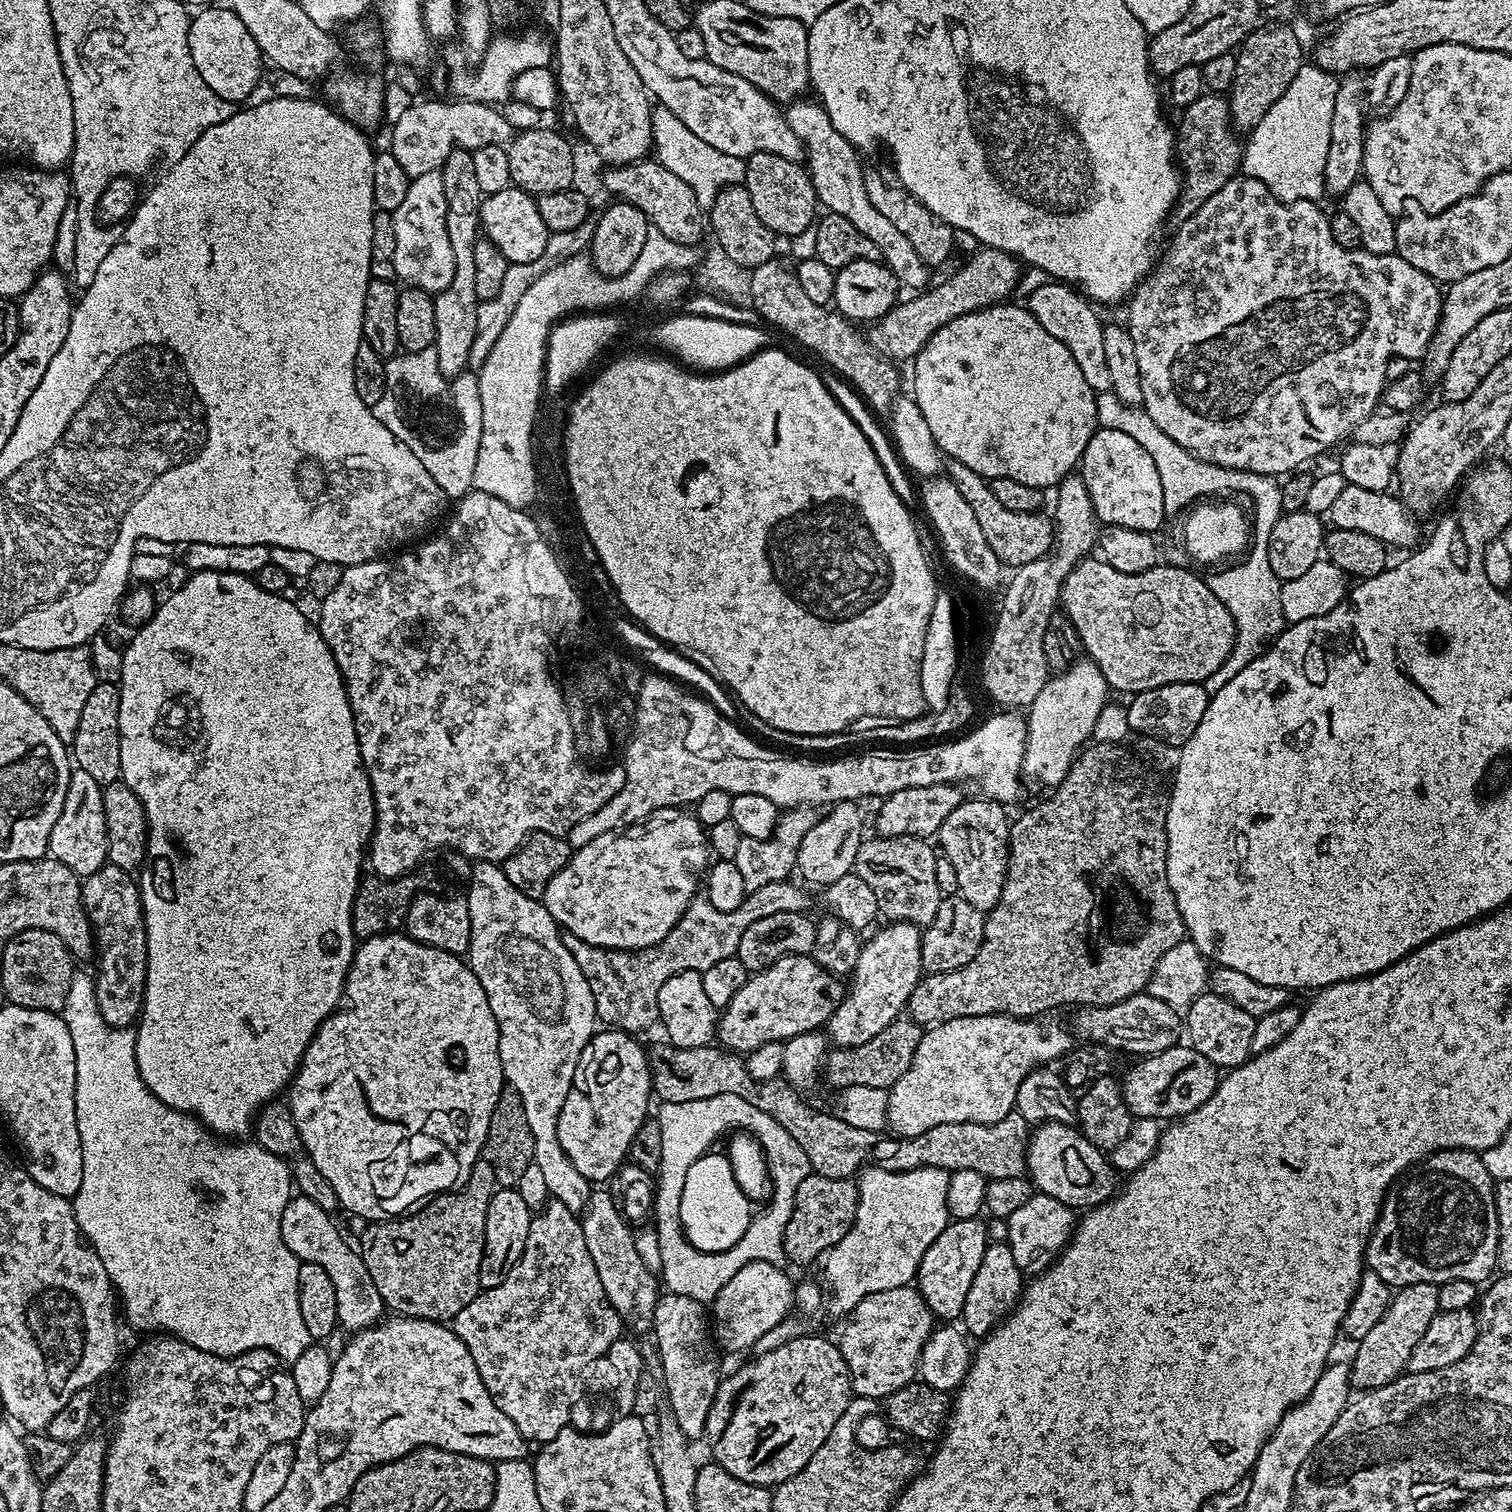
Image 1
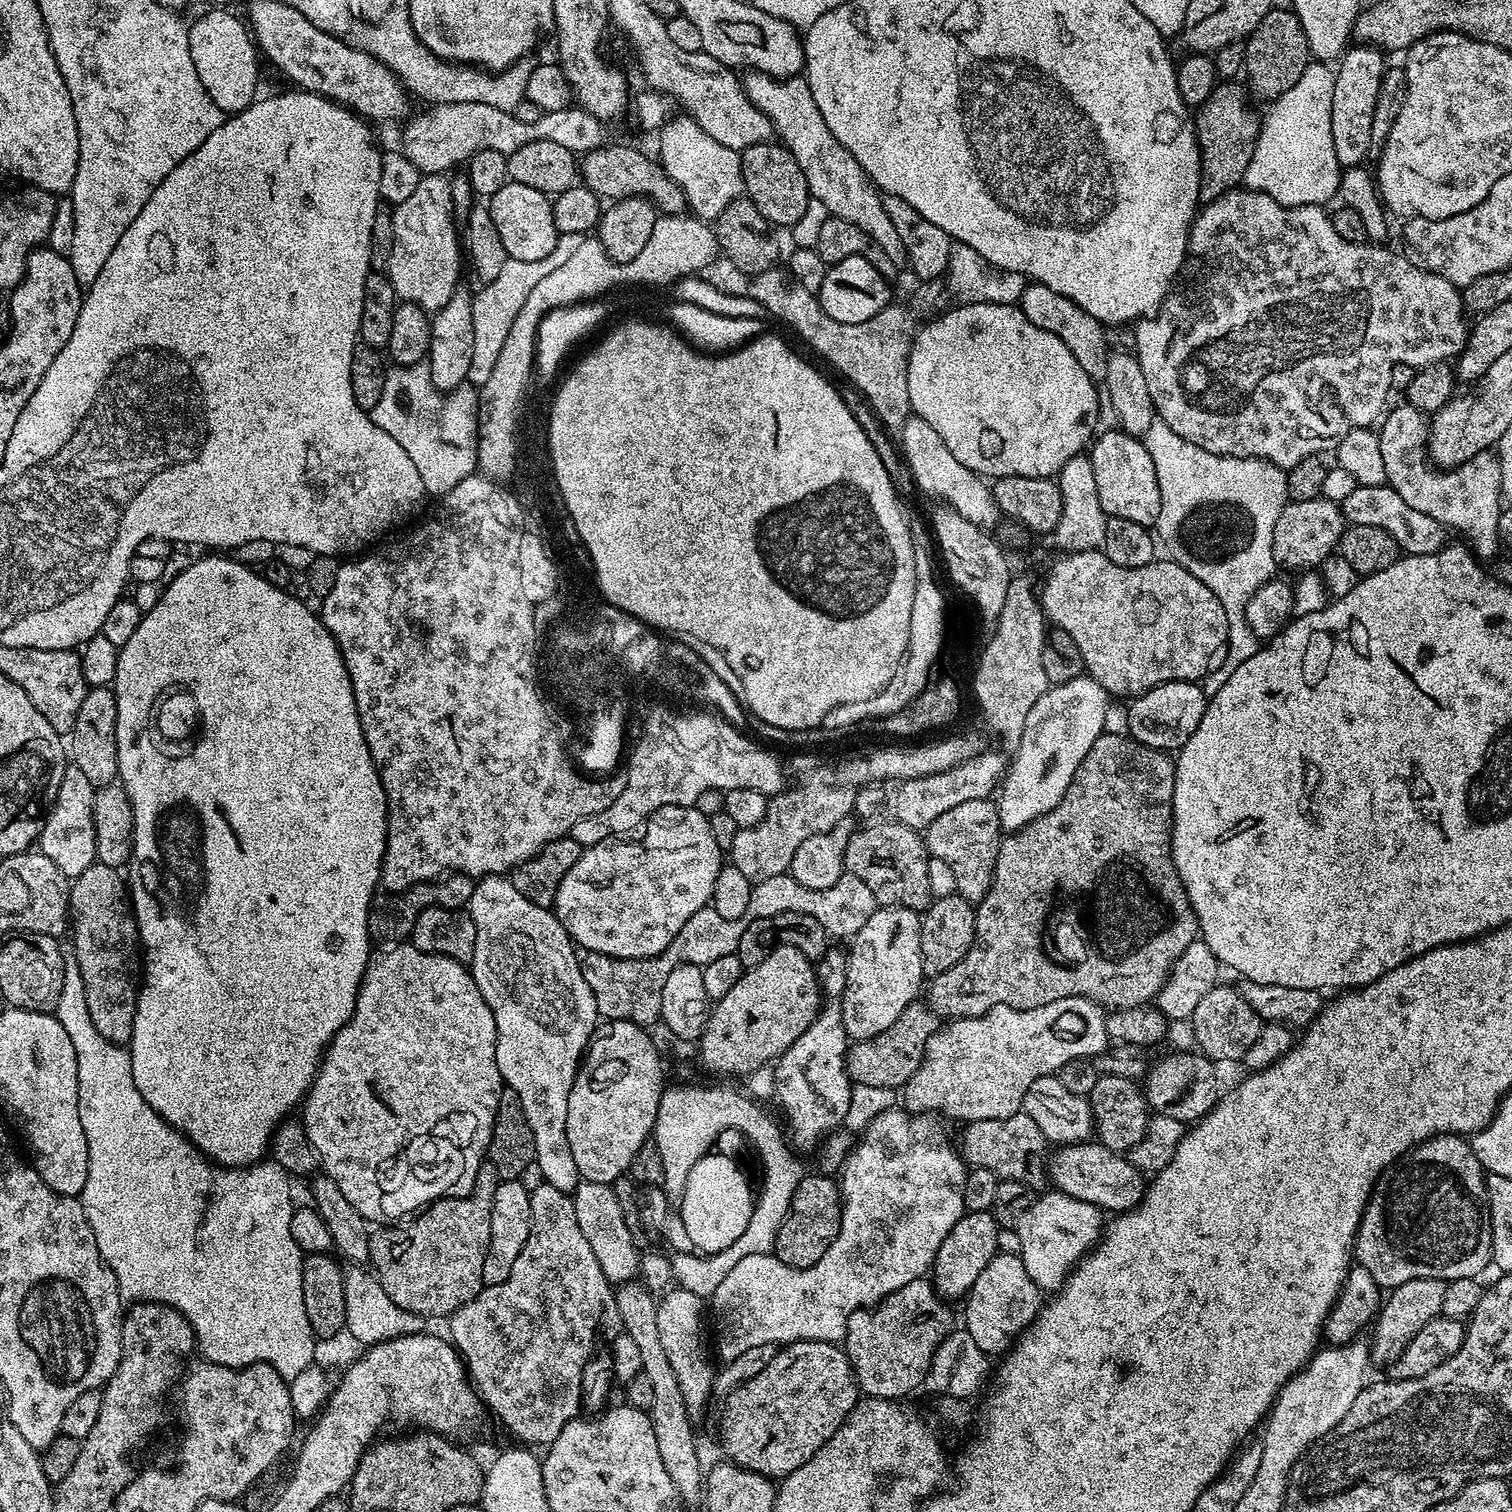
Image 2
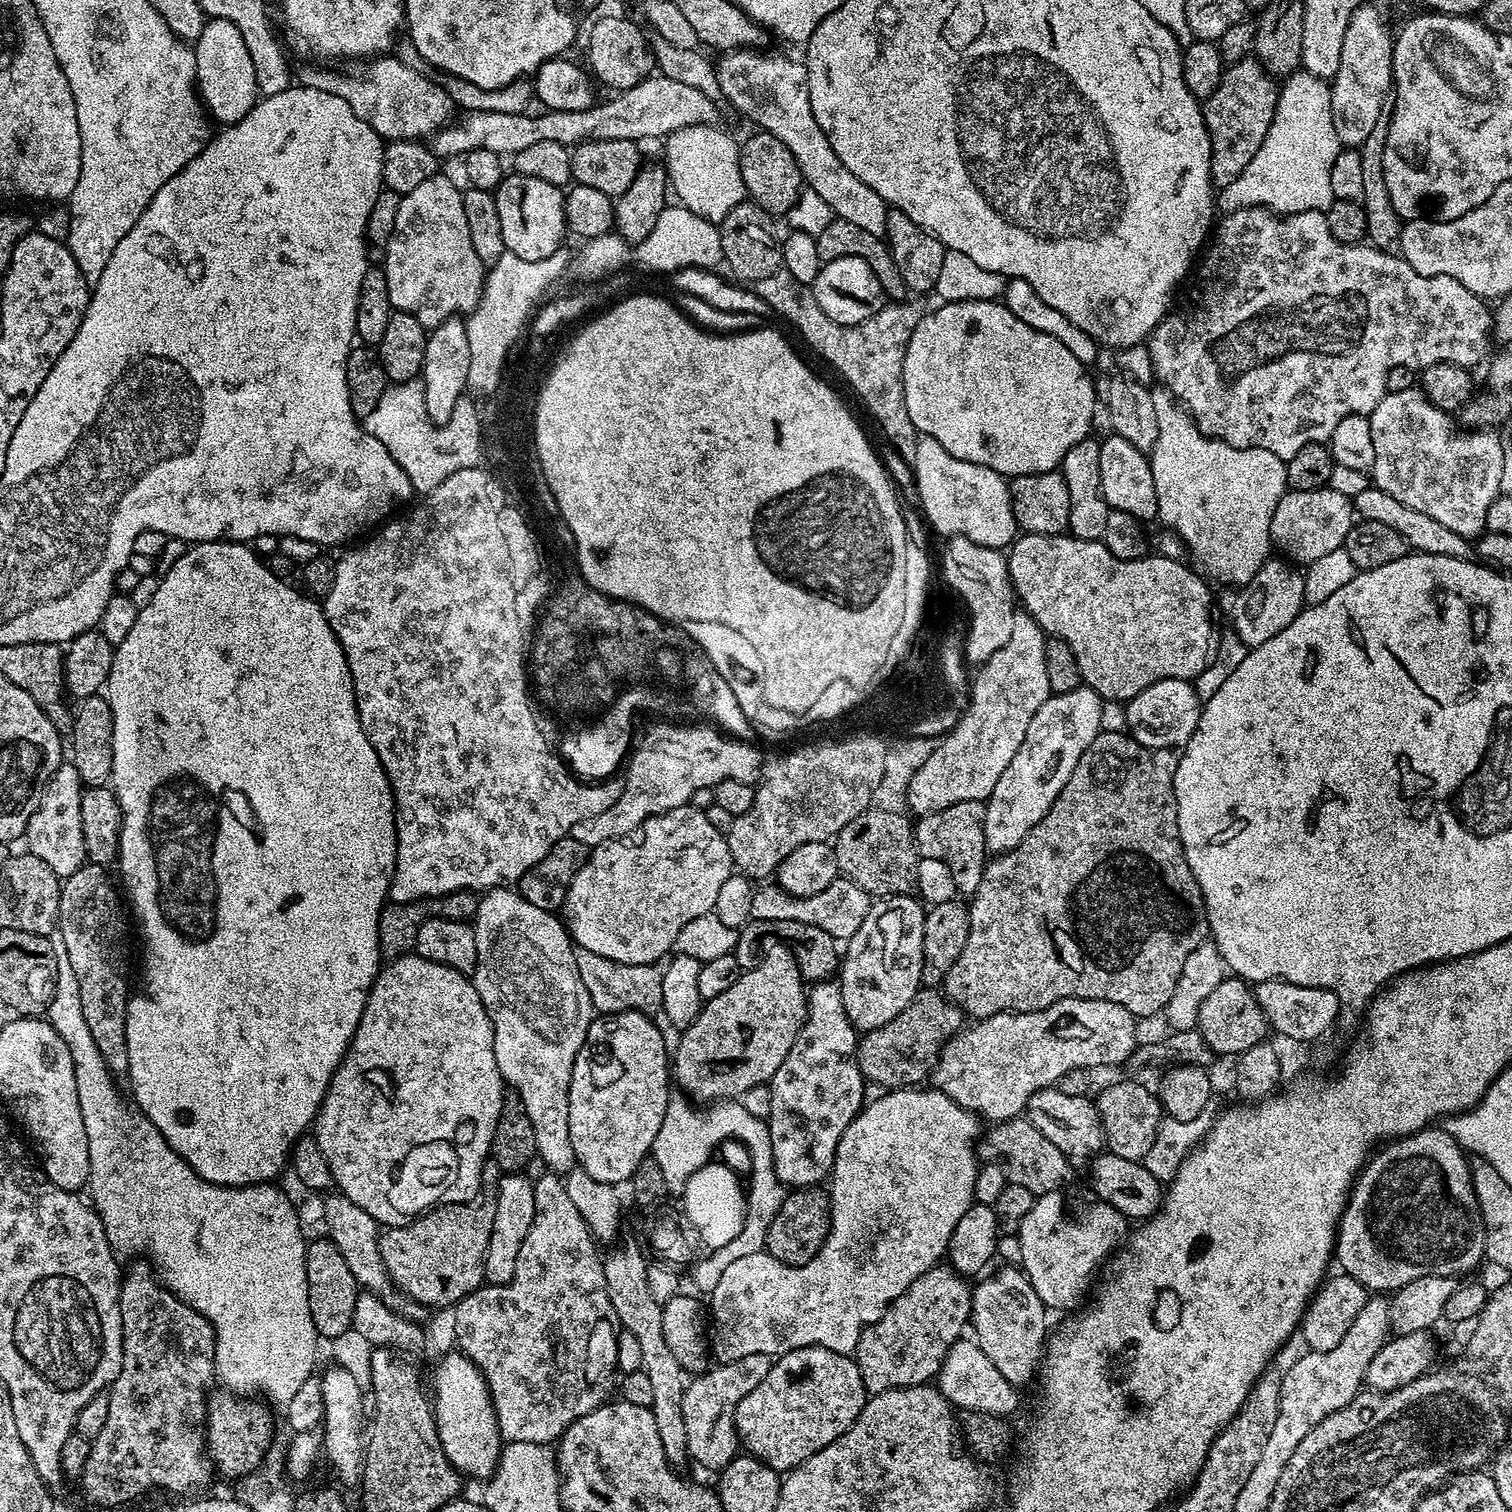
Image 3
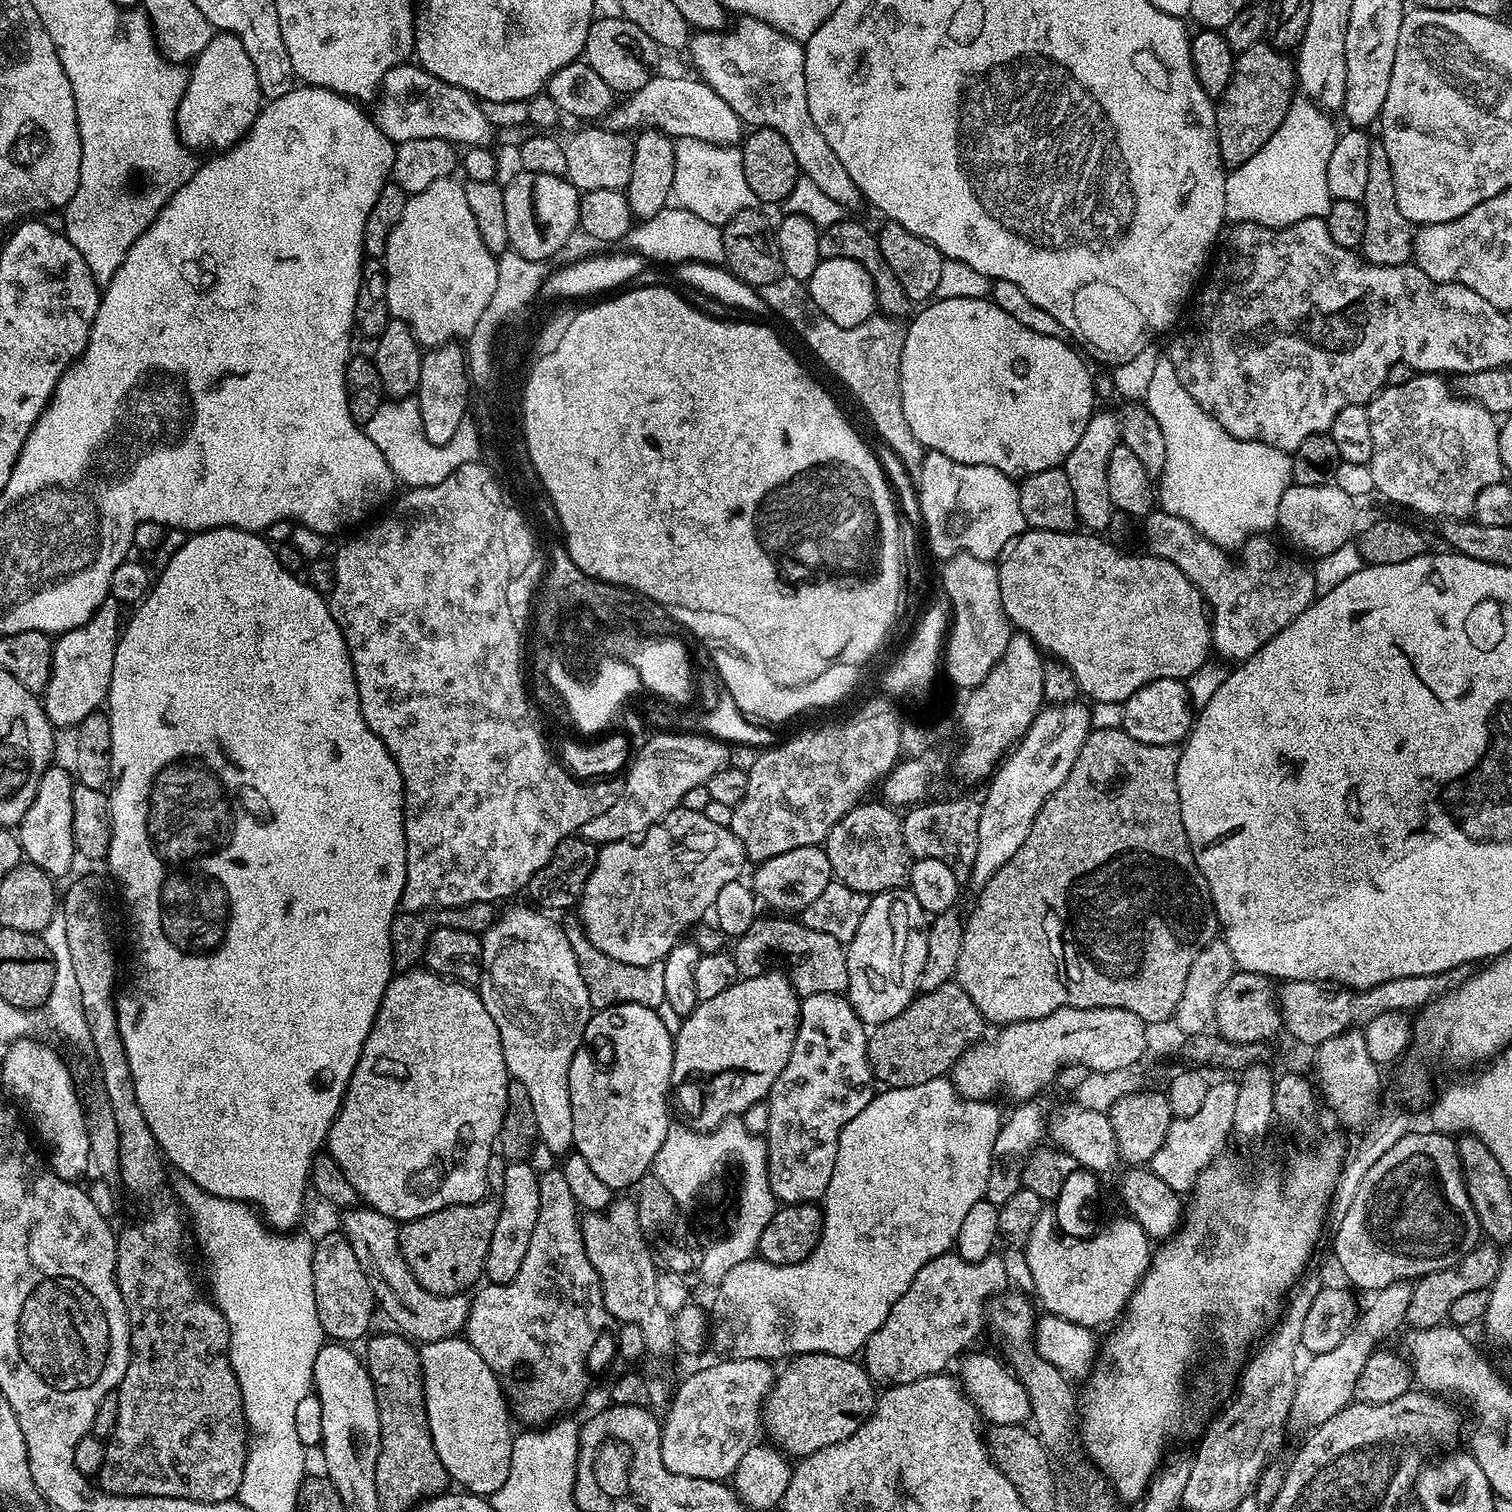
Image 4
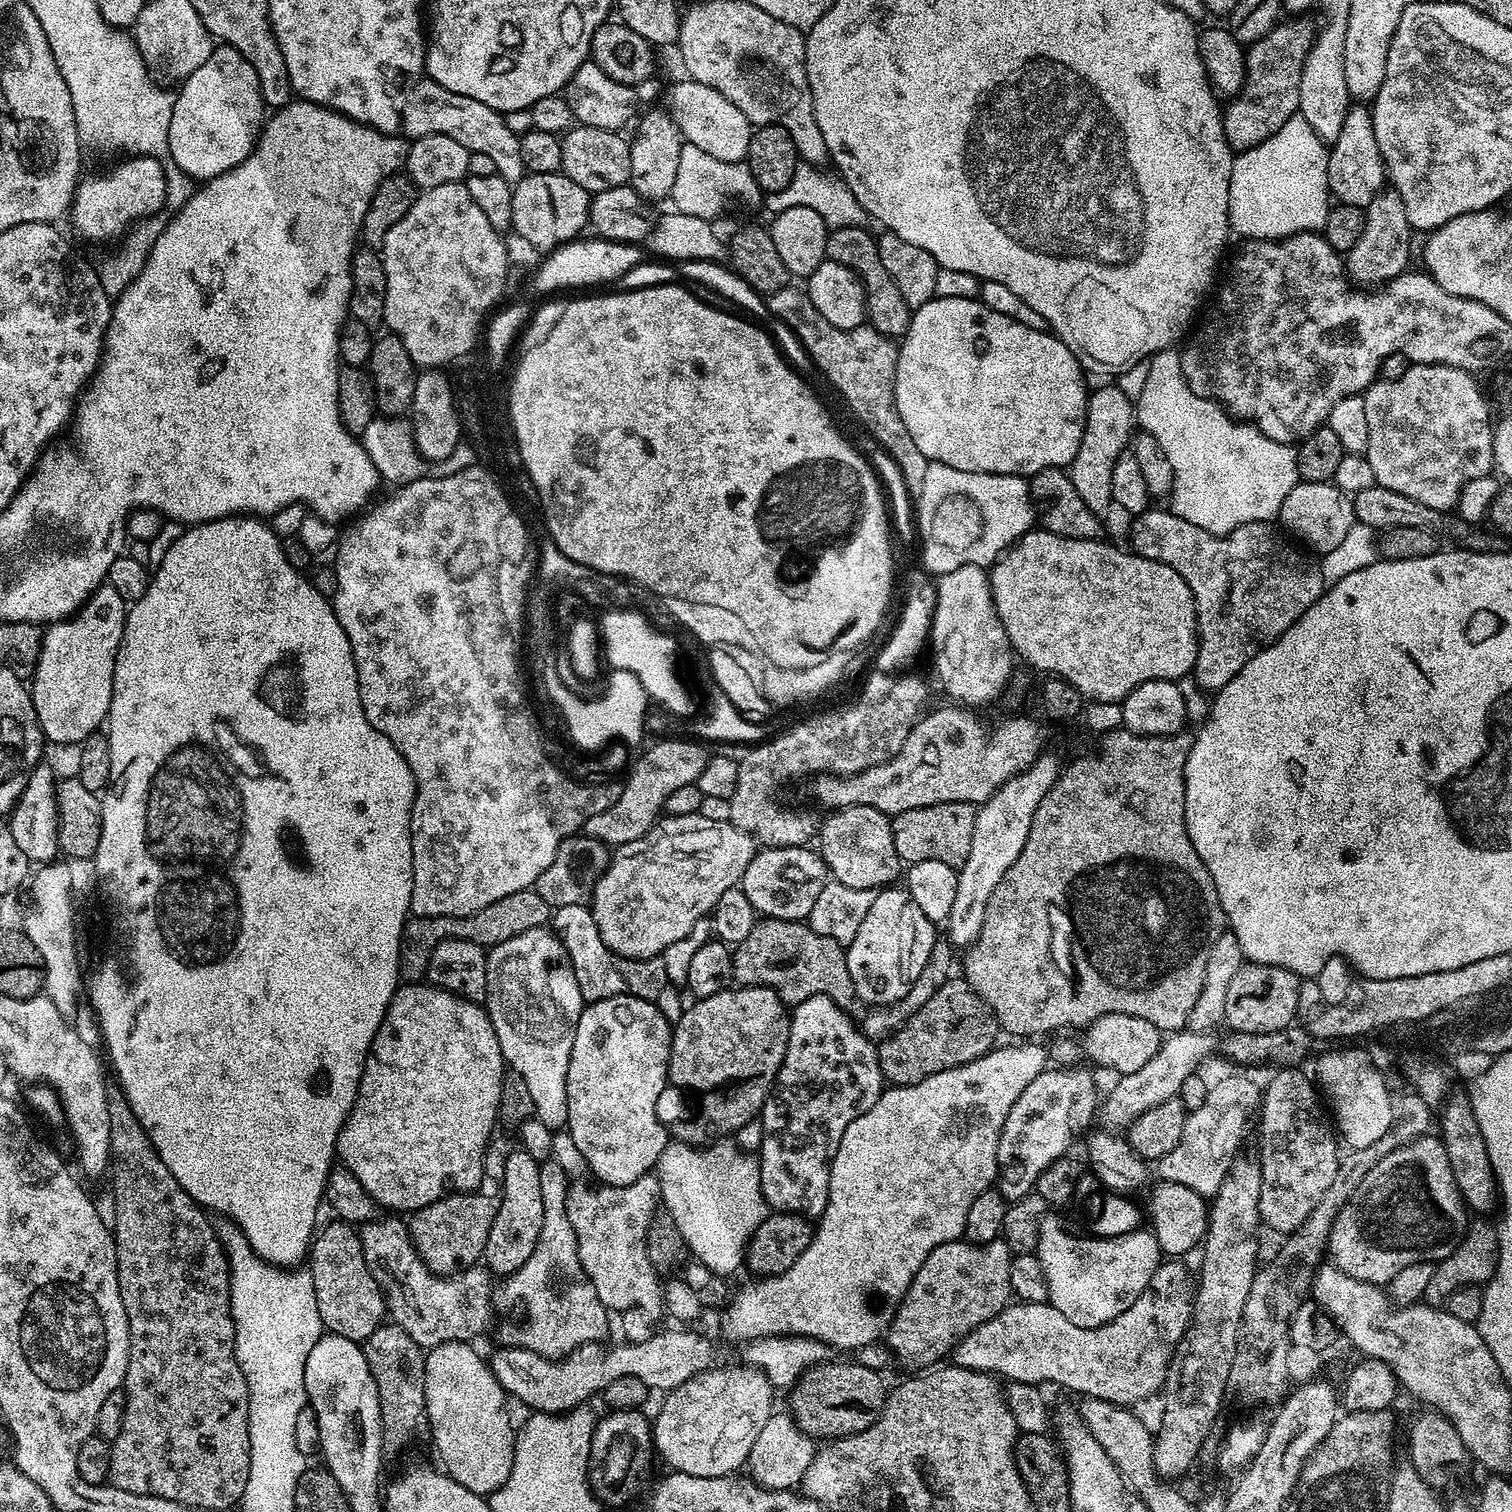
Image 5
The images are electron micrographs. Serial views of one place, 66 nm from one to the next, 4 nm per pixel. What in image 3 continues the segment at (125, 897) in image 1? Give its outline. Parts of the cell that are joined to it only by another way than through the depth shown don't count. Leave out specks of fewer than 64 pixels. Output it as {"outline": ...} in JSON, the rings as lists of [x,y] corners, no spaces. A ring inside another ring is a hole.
{"outline":[[[85,862],[74,874],[63,877],[60,886],[60,905],[58,906],[58,938],[66,942],[66,954],[70,958],[70,966],[74,966],[74,978],[78,978],[78,995],[82,997],[82,1018],[86,1018],[86,1027],[90,1029],[90,1038],[94,1038],[94,1046],[98,1046],[98,1052],[102,1054],[104,1061],[113,1074],[124,1074],[128,1070],[128,1047],[126,1046],[126,1014],[128,1013],[128,924],[124,921],[124,912],[120,909],[120,896],[108,877],[109,869],[102,864],[89,864]]]}

